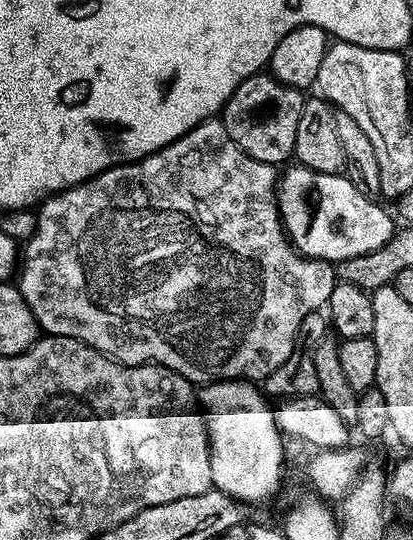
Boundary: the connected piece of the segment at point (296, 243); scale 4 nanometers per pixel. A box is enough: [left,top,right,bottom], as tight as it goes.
[277,166,397,265]

